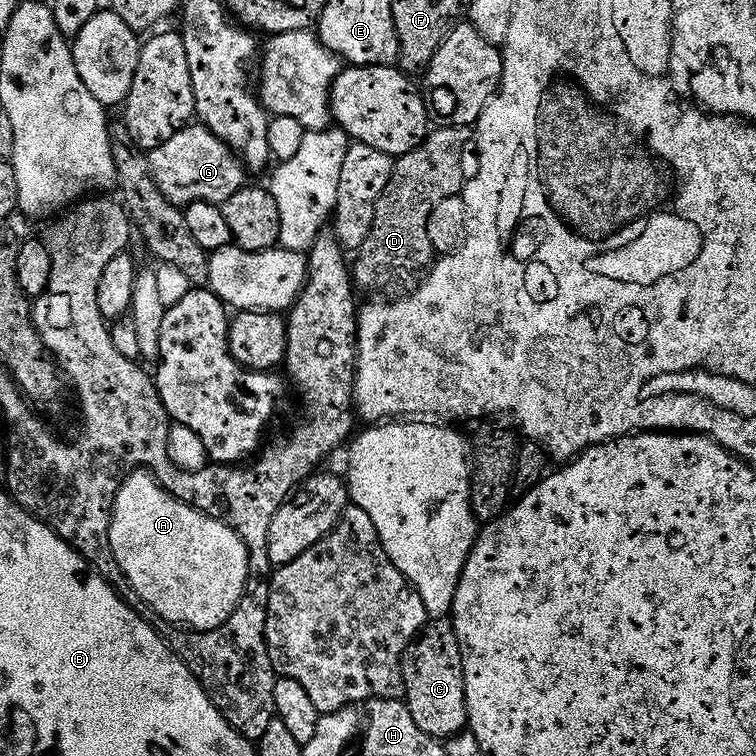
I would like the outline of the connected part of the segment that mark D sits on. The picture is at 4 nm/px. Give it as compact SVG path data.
M458 124L439 127L433 127L421 144L414 146L414 150L395 157L390 182L386 182L386 190L382 190L374 206L370 234L366 234L366 242L355 249L356 261L353 259L350 264L352 283L357 289L374 287L376 275L387 268L423 269L433 263L426 218L430 218L430 210L434 210L442 198L461 195L466 179L464 143L470 140L467 127Z

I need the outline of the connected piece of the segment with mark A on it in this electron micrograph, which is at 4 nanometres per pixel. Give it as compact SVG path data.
M133 470L120 482L113 499L109 518L108 545L110 556L124 571L128 584L161 616L172 624L185 624L197 633L218 627L236 609L248 571L248 548L228 524L213 520L196 508L182 504L177 496L168 493L147 471Z

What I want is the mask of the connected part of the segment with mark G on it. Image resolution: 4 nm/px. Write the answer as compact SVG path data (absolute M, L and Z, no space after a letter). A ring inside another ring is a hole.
M199 122L179 128L166 142L151 149L147 158L158 190L177 206L187 206L196 200L219 205L246 183L246 169L237 154Z

